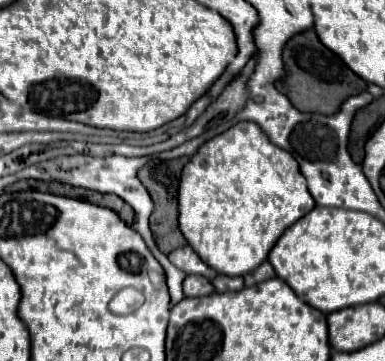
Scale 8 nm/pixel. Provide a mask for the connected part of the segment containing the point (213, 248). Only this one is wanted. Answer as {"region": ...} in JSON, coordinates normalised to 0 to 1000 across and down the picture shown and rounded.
{"region":[[[626,335],[595,363],[553,380],[475,463],[465,507],[465,634],[506,701],[579,762],[616,767],[668,745],[694,723],[699,695],[740,634],[813,579],[818,551],[797,524],[787,479],[777,479],[777,452],[756,424],[704,402],[704,385],[694,385],[688,363],[668,341]]]}

